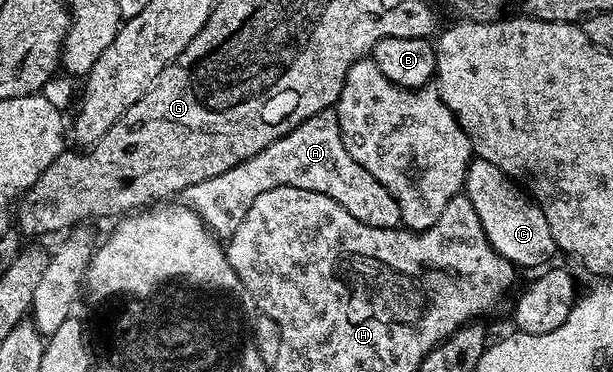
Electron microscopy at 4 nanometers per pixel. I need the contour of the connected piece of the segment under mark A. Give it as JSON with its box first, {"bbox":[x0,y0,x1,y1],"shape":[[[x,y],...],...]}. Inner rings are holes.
{"bbox":[184,110,400,238],"shape":[[[330,110],[308,118],[300,126],[296,126],[296,130],[281,136],[252,158],[232,166],[232,170],[216,174],[216,178],[208,178],[196,186],[188,186],[184,193],[184,203],[206,223],[206,227],[215,236],[229,238],[236,226],[240,226],[244,214],[248,214],[251,202],[264,194],[264,190],[276,190],[276,186],[296,186],[300,190],[316,190],[316,194],[328,194],[328,198],[340,202],[340,206],[344,206],[344,210],[348,210],[352,218],[373,228],[396,228],[400,224],[396,198],[392,198],[392,194],[388,194],[388,190],[380,186],[380,182],[372,178],[372,174],[368,174],[368,170],[364,170],[364,166],[360,166],[360,162],[356,162],[352,154],[348,154],[342,141],[342,133],[338,130],[338,117]]]}

